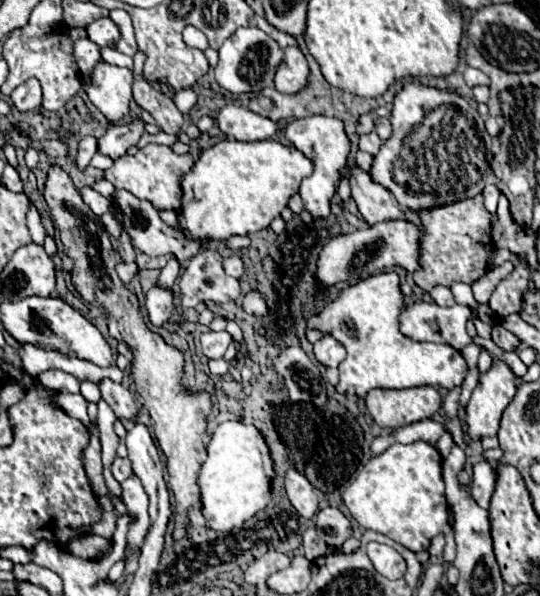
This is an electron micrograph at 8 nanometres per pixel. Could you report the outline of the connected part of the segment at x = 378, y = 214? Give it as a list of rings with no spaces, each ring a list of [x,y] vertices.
[[[358,166],[344,168],[342,174],[350,178],[352,186],[352,198],[358,204],[358,210],[362,218],[372,226],[384,220],[400,220],[402,210],[398,208],[398,202],[394,196],[382,188],[380,184],[374,184],[368,172],[362,172]]]

